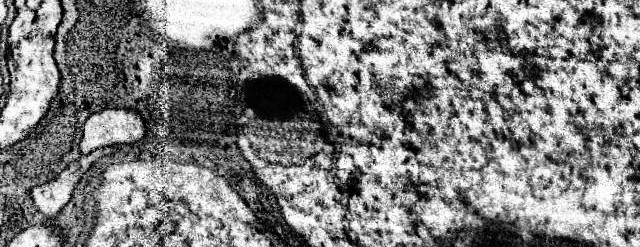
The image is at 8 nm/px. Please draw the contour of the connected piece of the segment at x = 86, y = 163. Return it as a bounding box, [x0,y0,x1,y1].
[32,147,118,217]

